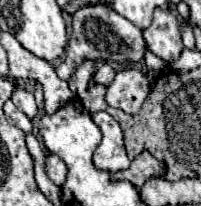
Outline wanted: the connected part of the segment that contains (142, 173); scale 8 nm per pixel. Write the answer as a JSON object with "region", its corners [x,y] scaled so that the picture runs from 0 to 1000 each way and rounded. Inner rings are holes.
{"region":[[[706,733],[627,830],[587,830],[557,850],[557,879],[647,879],[667,908],[706,908],[716,879],[756,859],[816,859],[826,811],[806,782],[756,762],[736,733]]]}

